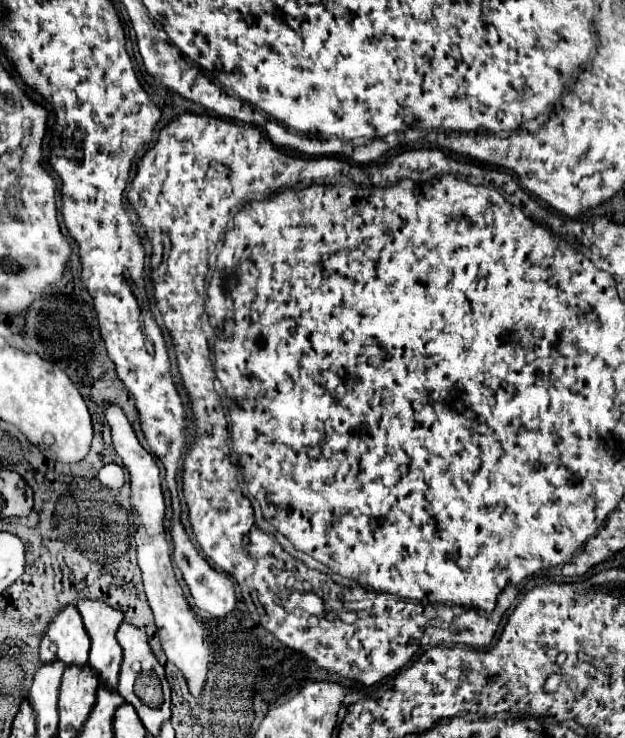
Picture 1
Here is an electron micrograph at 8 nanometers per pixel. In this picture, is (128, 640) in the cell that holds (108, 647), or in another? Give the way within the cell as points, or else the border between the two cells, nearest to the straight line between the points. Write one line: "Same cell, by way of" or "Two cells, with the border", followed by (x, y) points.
Two cells, with the border (116, 691), (123, 659), (123, 651), (121, 646), (119, 646), (119, 642), (117, 642), (116, 631), (119, 630), (119, 626), (124, 621)

